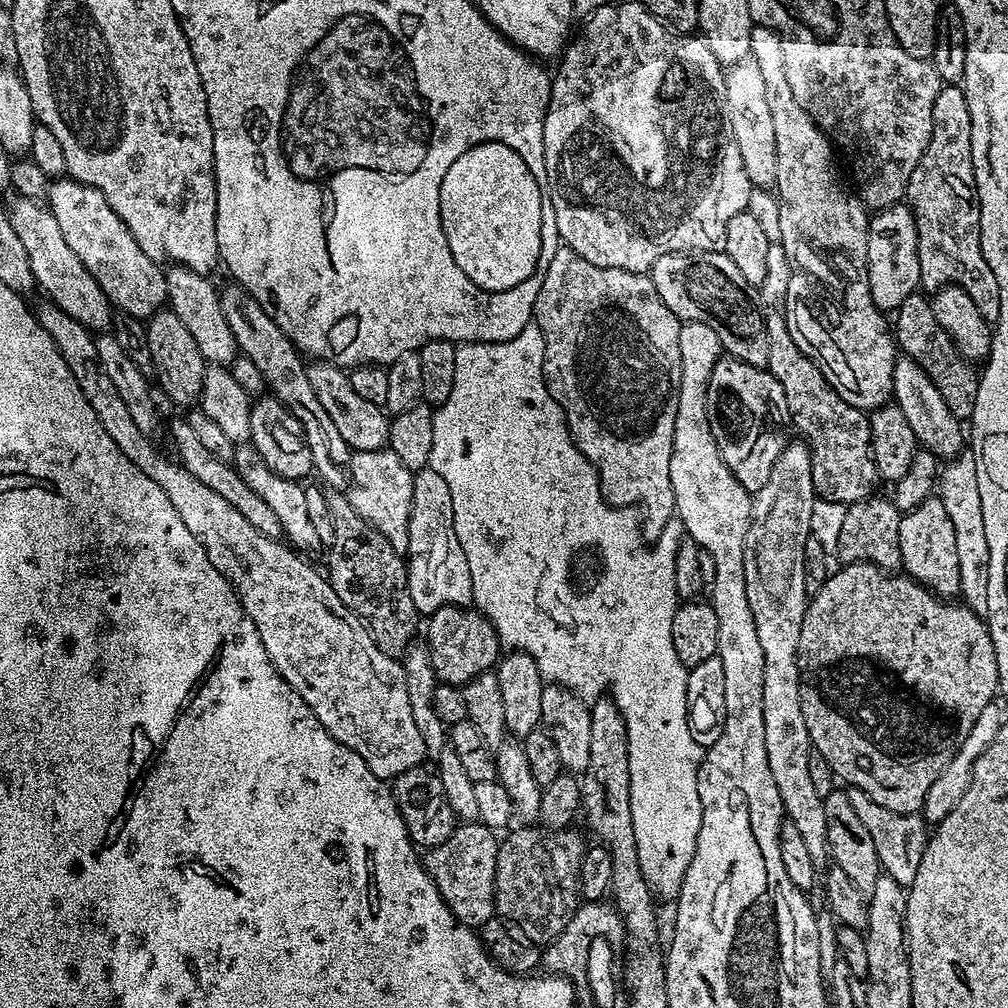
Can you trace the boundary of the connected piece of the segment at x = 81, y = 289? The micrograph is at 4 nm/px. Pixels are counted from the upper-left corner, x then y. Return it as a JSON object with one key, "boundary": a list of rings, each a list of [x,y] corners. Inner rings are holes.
{"boundary":[[[21,198],[14,200],[12,205],[7,205],[6,211],[14,234],[18,234],[19,241],[26,249],[26,258],[30,258],[30,270],[36,279],[36,288],[44,291],[43,295],[53,304],[57,304],[62,311],[68,312],[70,318],[96,330],[100,324],[98,311],[107,307],[107,299],[96,279],[88,273],[86,266],[82,266],[79,256],[74,254],[74,250],[70,250],[66,238],[62,238],[58,218],[54,218],[52,211],[43,203]]]}

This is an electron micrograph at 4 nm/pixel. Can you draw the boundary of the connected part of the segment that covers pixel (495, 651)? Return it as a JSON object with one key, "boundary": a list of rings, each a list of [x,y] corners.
{"boundary":[[[447,604],[431,613],[428,620],[426,647],[437,681],[463,686],[484,673],[491,673],[502,656],[502,645],[494,626],[483,612],[472,606]]]}

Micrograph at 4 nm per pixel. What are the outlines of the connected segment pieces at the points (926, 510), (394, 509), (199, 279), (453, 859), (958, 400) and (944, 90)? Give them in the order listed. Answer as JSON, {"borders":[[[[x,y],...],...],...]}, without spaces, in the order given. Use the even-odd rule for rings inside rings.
{"borders":[[[[939,495],[929,496],[921,504],[901,515],[898,542],[902,550],[903,571],[911,579],[941,598],[960,596],[958,545],[954,542],[954,522],[950,522],[950,514],[946,514],[946,506]]],[[[383,447],[369,452],[352,452],[346,467],[348,467],[346,495],[350,506],[354,506],[361,521],[375,528],[381,537],[407,537],[414,473],[404,465],[402,458],[398,458],[398,454]]],[[[172,264],[164,273],[166,280],[167,307],[178,318],[178,322],[190,330],[194,338],[194,349],[208,364],[231,365],[238,355],[234,334],[226,322],[220,306],[220,293],[217,286],[208,281],[209,277],[182,264]]],[[[468,822],[463,825],[462,830],[453,833],[453,836],[446,838],[446,842],[438,849],[435,849],[436,865],[430,868],[430,875],[436,882],[436,888],[440,891],[443,900],[449,905],[464,904],[467,900],[476,903],[476,912],[456,912],[456,920],[467,928],[479,930],[484,923],[497,915],[496,906],[496,846],[498,843],[493,829],[485,828],[479,822]],[[464,841],[464,848],[457,850],[457,856],[453,855],[458,842]]],[[[913,294],[908,296],[906,302],[902,302],[899,308],[895,309],[894,316],[896,316],[894,339],[899,351],[914,362],[918,362],[918,366],[922,366],[922,370],[926,370],[930,382],[934,382],[934,386],[938,386],[938,390],[942,394],[942,402],[946,402],[946,406],[955,416],[971,417],[978,398],[980,376],[977,369],[975,372],[972,369],[975,367],[965,360],[963,354],[954,346],[954,342],[948,337],[946,330],[942,330],[942,326],[938,326],[938,322],[934,322],[931,303],[925,297],[923,300],[920,294]]],[[[941,87],[938,98],[934,98],[932,115],[932,133],[930,142],[910,174],[906,203],[912,209],[914,222],[918,230],[918,262],[920,263],[920,282],[928,290],[945,288],[948,284],[957,284],[978,306],[981,316],[989,322],[1000,317],[1000,287],[994,270],[982,258],[980,241],[980,203],[976,201],[976,183],[972,165],[972,143],[970,142],[970,106],[966,106],[963,87]]]]}

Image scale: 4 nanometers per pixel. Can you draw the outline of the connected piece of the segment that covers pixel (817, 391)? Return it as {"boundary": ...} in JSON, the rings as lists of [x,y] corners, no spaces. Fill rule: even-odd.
{"boundary":[[[769,244],[766,250],[766,278],[762,278],[762,282],[758,286],[758,299],[761,305],[766,306],[763,309],[764,321],[766,322],[766,330],[768,331],[768,367],[767,371],[771,372],[774,378],[778,378],[778,382],[782,386],[782,390],[786,394],[786,406],[788,407],[788,415],[790,417],[791,423],[801,432],[803,443],[808,445],[810,454],[812,455],[812,477],[814,478],[814,486],[817,490],[824,488],[824,472],[849,472],[852,476],[870,476],[870,478],[876,476],[876,466],[872,463],[872,458],[870,455],[870,441],[872,439],[872,430],[870,427],[870,420],[867,415],[863,416],[859,412],[860,408],[857,407],[855,403],[847,404],[842,398],[838,398],[838,394],[828,385],[827,378],[822,374],[822,370],[815,362],[809,359],[808,356],[802,354],[802,350],[798,350],[798,346],[794,346],[794,338],[790,338],[790,330],[786,330],[786,318],[784,317],[784,303],[786,302],[786,290],[790,286],[790,262],[786,258],[786,250],[784,245],[779,244]]]}

